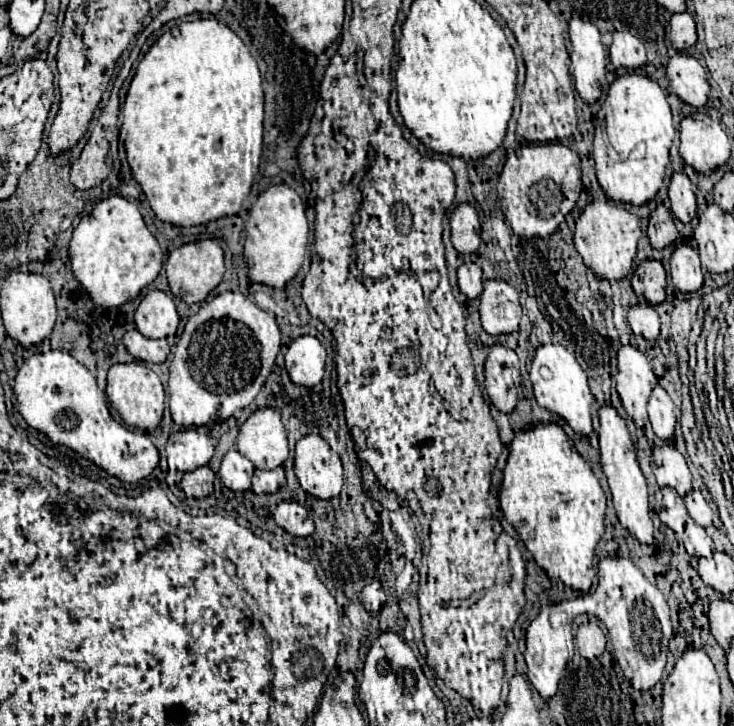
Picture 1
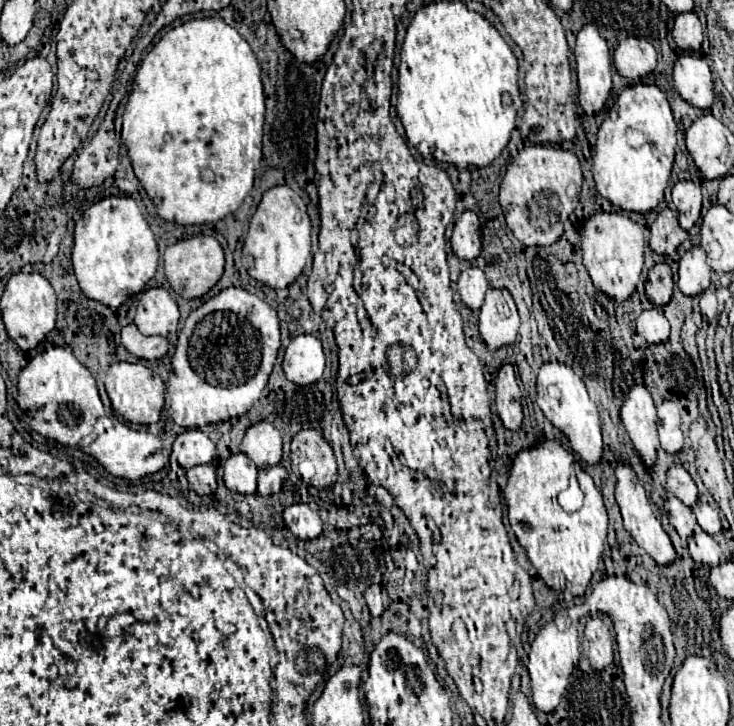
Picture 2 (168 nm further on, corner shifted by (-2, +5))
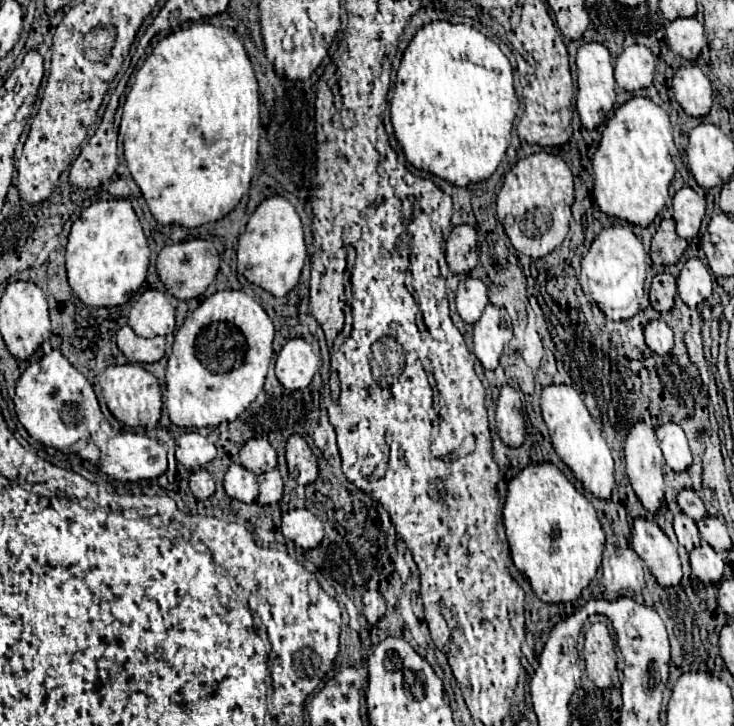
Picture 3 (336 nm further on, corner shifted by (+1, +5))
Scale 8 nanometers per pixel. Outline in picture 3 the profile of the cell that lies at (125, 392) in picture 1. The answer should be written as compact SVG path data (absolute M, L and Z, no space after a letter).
M127 363L127 365L107 367L99 377L99 385L103 389L103 397L109 411L121 423L139 429L153 429L157 425L161 417L161 387L159 381L143 365Z

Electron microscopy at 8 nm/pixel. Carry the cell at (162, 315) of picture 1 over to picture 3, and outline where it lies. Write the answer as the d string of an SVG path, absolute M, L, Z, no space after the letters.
M147 289L129 311L129 325L139 337L171 335L175 331L175 309L157 289Z

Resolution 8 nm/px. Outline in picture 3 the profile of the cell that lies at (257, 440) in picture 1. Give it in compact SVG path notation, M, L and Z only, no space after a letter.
M249 439L241 447L241 465L249 469L253 475L267 473L269 469L277 467L277 455L269 441L265 439Z

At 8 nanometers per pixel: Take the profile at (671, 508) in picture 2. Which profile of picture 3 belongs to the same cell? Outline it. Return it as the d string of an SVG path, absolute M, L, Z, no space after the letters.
M679 517L679 519L675 519L675 533L677 533L679 543L681 543L687 551L691 551L693 547L699 545L697 527L695 527L695 523L693 523L691 519L687 519L687 517Z

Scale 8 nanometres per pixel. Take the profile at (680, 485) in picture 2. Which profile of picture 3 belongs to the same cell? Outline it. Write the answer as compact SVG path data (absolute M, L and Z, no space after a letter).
M687 489L681 491L677 495L677 501L679 501L679 507L683 509L683 513L687 517L691 517L693 521L701 521L701 519L707 517L707 509L705 509L701 497L695 491L687 491Z

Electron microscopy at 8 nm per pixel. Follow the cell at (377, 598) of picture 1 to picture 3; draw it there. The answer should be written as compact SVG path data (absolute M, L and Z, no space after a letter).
M367 591L363 595L363 615L369 623L377 623L385 615L385 601L379 591Z

